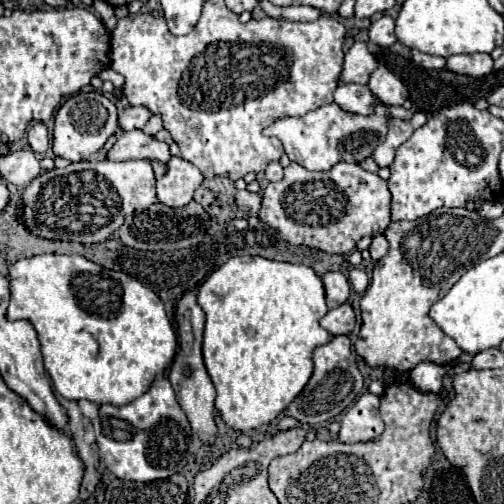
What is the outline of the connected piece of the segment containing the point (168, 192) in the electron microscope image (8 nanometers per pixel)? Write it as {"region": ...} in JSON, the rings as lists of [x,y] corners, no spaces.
{"region":[[[172,156],[168,162],[168,170],[160,180],[162,188],[156,188],[158,200],[166,206],[182,208],[192,200],[196,188],[202,184],[202,180],[204,180],[202,172],[192,162]]]}

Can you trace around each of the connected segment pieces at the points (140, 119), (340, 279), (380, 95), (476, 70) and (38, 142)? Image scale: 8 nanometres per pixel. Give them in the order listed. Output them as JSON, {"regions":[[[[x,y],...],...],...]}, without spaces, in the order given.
{"regions":[[[[130,106],[126,108],[120,116],[118,116],[118,124],[122,130],[136,130],[136,128],[144,128],[144,124],[150,118],[150,110],[144,106]]],[[[324,272],[320,276],[324,290],[326,290],[326,302],[328,308],[338,308],[344,304],[350,296],[350,282],[342,272]]],[[[378,66],[368,80],[368,90],[372,96],[376,96],[380,102],[390,104],[390,106],[402,106],[404,100],[408,98],[406,86],[396,78],[386,66]]],[[[460,54],[448,58],[448,68],[466,76],[488,76],[492,72],[492,64],[494,60],[490,54]]],[[[42,122],[34,124],[34,126],[28,130],[28,142],[30,142],[30,146],[32,146],[32,150],[34,150],[36,154],[44,154],[44,152],[48,150],[50,138],[48,138],[48,130],[46,130],[46,126],[44,126]]]]}

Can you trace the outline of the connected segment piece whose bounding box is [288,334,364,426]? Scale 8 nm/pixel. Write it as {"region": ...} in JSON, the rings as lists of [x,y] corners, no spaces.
{"region":[[[344,334],[332,336],[328,344],[316,346],[312,352],[312,360],[314,360],[312,378],[288,406],[288,414],[308,426],[316,426],[330,418],[336,418],[340,412],[344,412],[348,406],[352,406],[356,402],[356,398],[360,396],[362,386],[364,386],[364,378],[356,366],[356,356],[354,356],[352,342],[348,336],[344,336]]]}

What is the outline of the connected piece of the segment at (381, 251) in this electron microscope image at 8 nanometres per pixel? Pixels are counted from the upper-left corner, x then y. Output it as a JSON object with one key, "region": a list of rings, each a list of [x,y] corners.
{"region":[[[384,236],[372,238],[372,244],[370,244],[370,256],[372,256],[372,260],[380,260],[386,252],[388,252],[388,240]]]}

